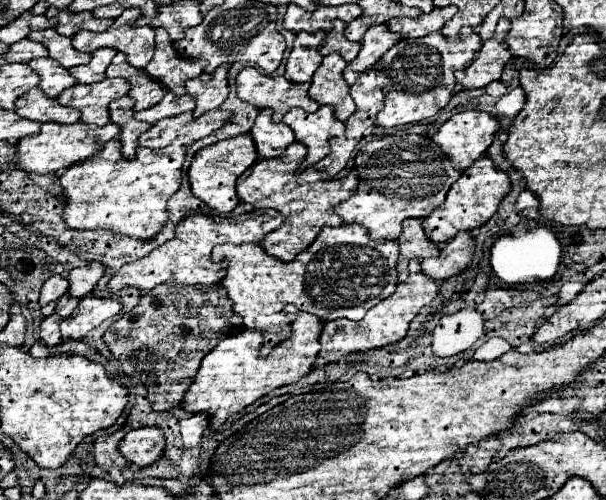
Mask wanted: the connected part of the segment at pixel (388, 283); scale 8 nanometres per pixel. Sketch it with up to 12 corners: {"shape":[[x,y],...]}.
{"shape":[[364,226],[324,228],[282,262],[222,244],[222,280],[264,334],[298,312],[362,320],[398,286],[398,242]]}

